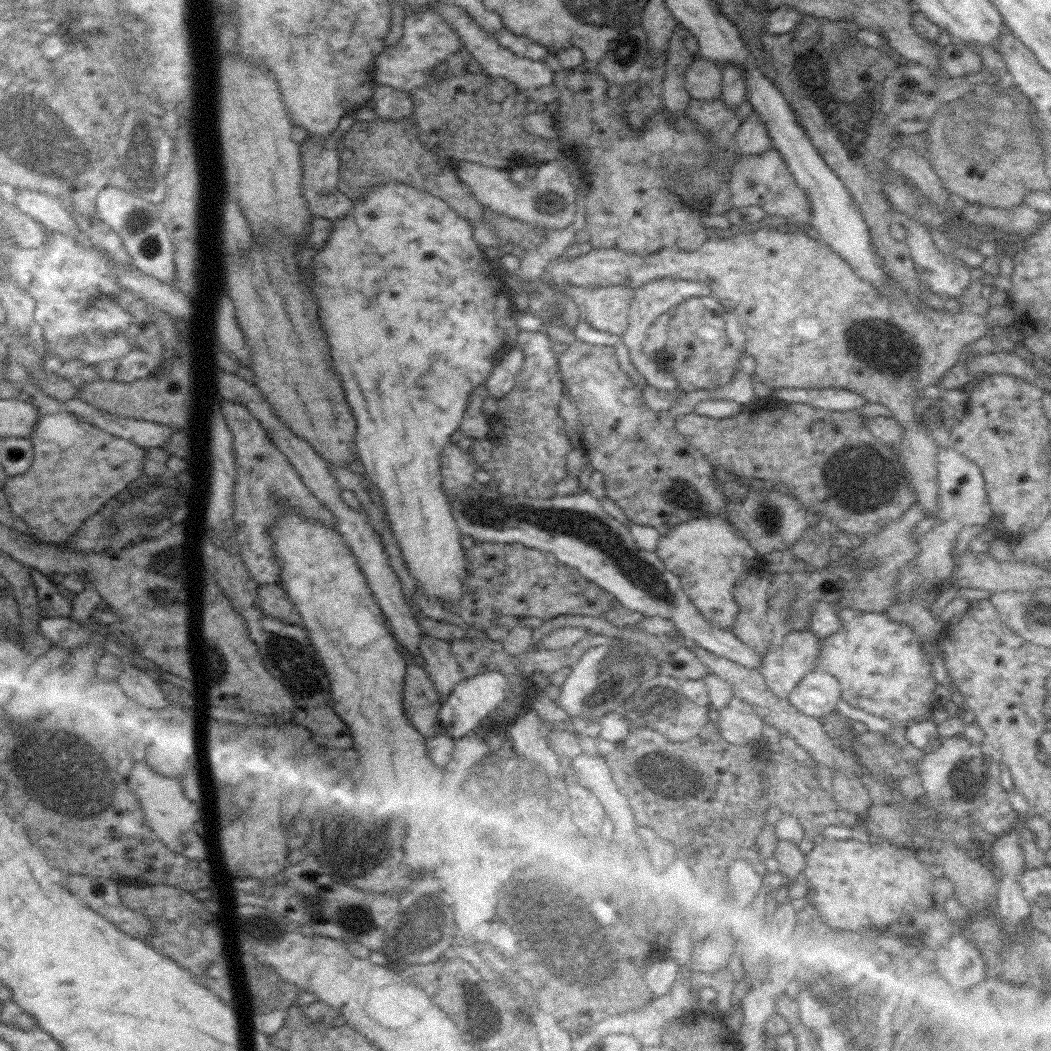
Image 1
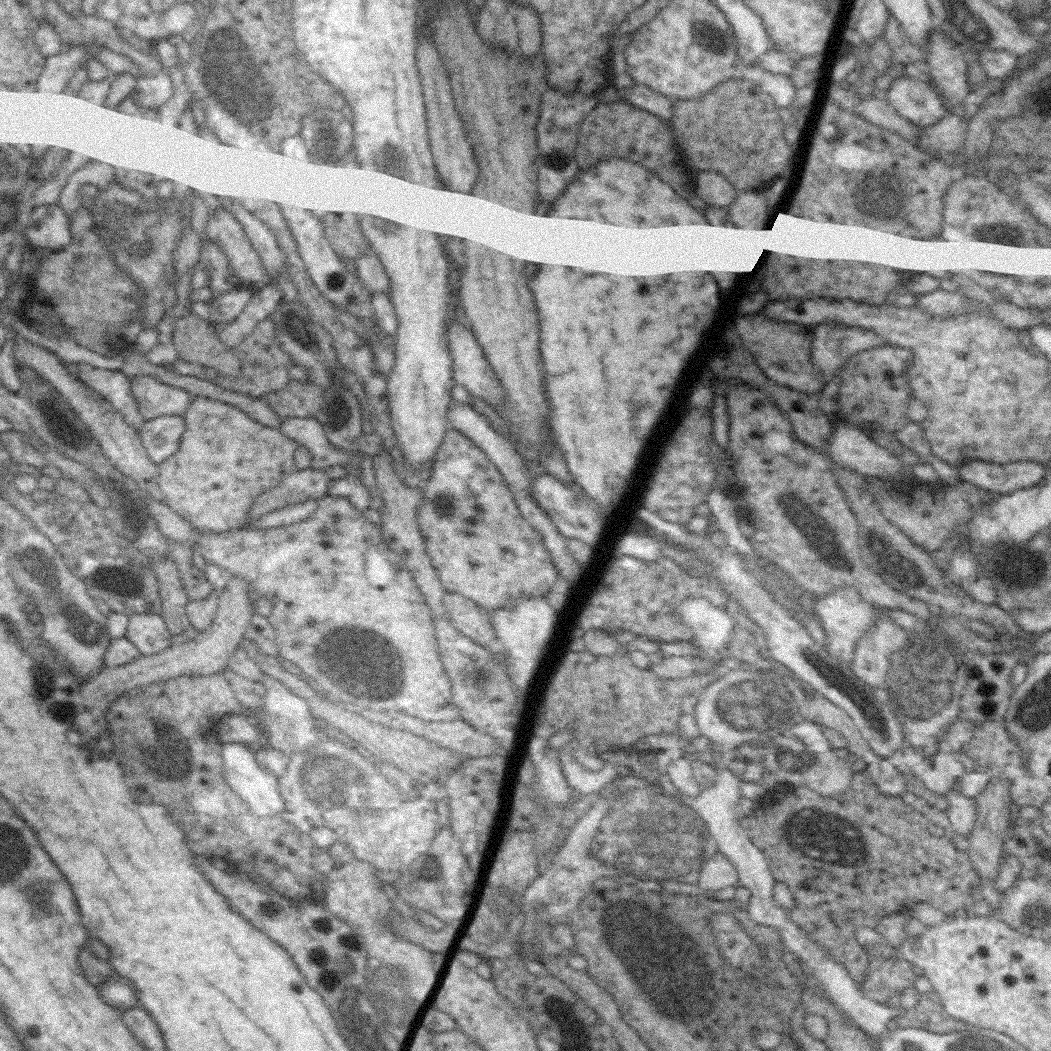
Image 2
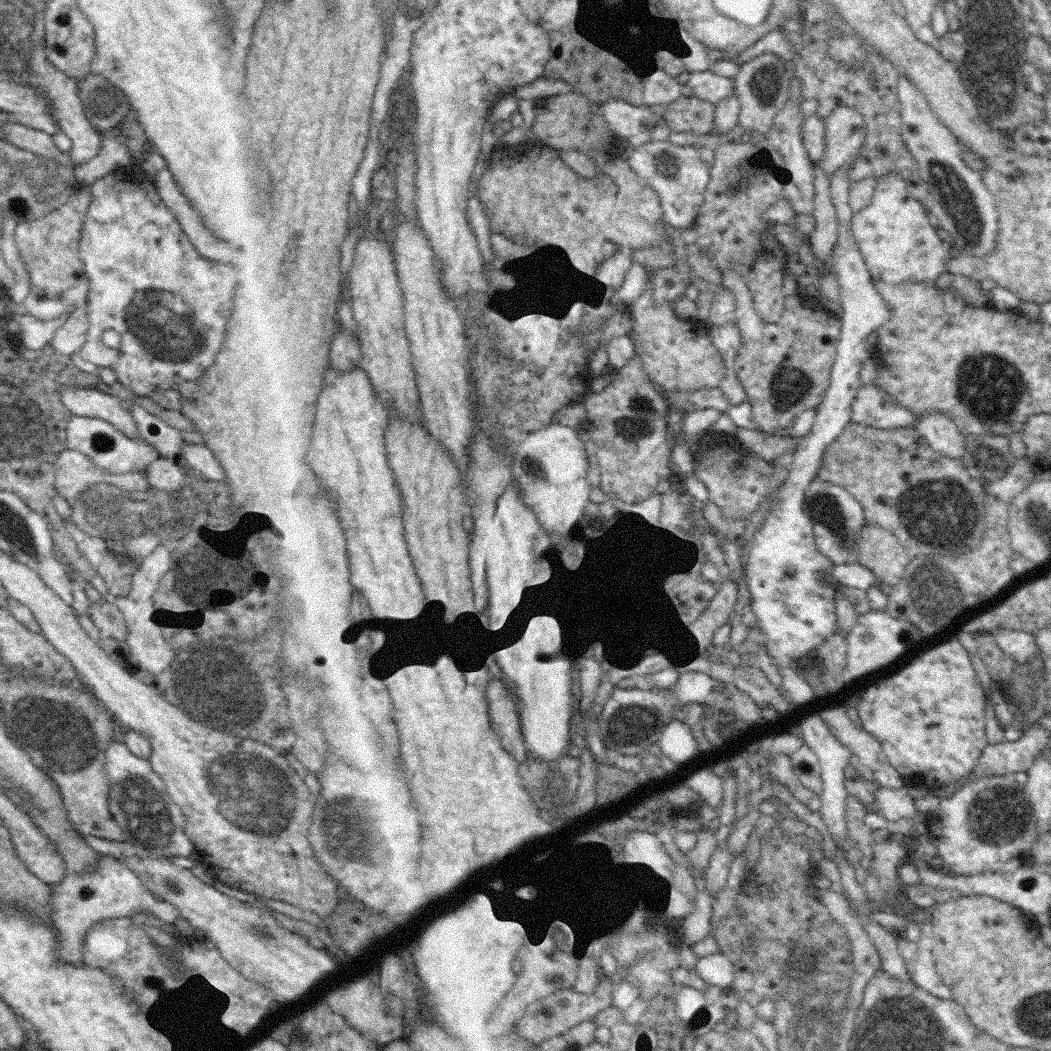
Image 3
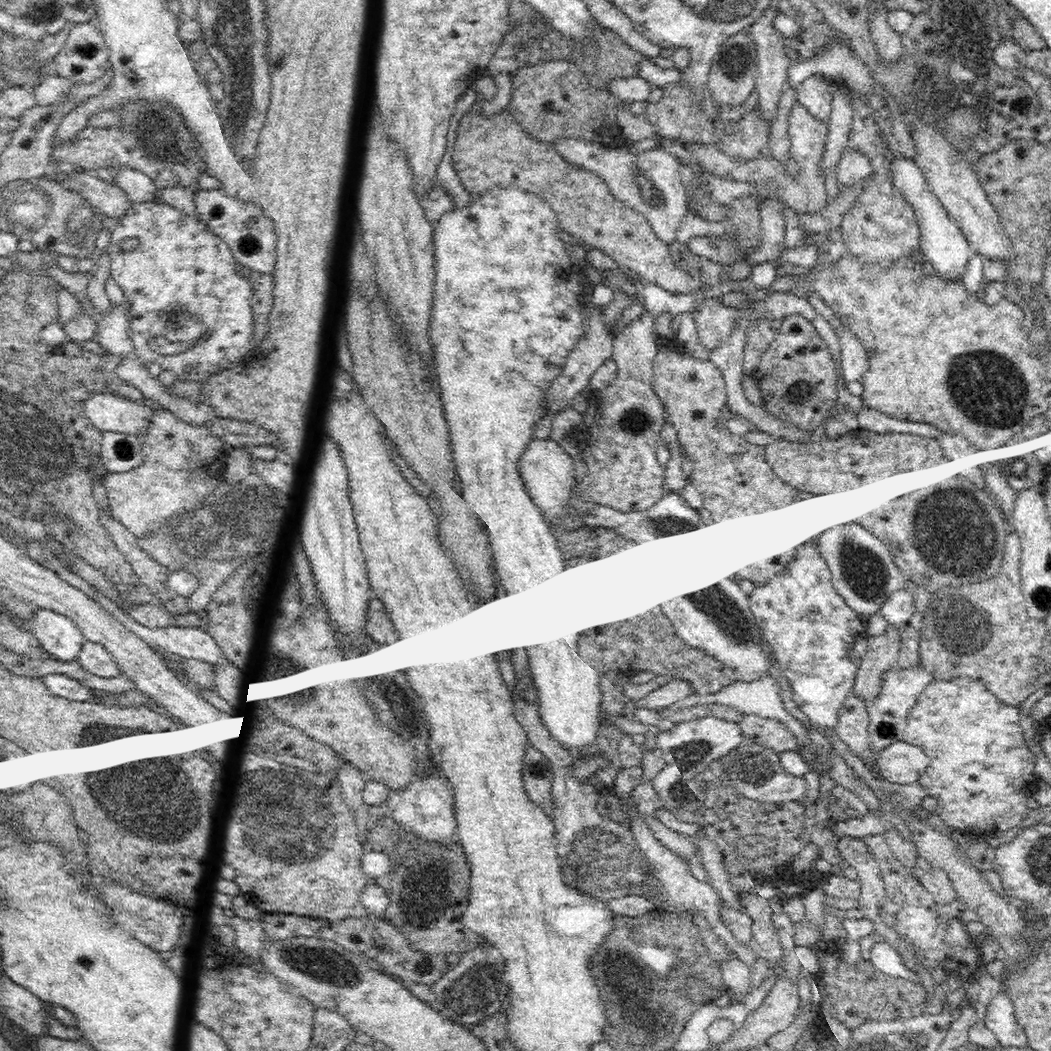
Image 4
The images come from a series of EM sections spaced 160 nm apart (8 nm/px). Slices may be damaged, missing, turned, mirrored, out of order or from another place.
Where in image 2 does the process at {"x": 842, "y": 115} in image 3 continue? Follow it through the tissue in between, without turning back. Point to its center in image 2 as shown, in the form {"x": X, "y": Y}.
{"x": 917, "y": 100}

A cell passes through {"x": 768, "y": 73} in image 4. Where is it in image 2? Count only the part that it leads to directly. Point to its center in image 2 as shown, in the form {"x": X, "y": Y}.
{"x": 873, "y": 21}

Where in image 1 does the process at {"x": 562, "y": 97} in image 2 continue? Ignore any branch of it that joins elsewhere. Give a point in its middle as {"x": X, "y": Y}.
{"x": 321, "y": 163}

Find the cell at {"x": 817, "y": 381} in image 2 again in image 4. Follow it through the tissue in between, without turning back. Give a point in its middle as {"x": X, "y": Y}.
{"x": 714, "y": 321}

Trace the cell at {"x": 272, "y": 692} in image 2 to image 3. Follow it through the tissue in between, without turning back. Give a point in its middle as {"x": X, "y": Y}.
{"x": 144, "y": 637}

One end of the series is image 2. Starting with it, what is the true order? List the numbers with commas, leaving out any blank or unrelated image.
2, 1, 4, 3

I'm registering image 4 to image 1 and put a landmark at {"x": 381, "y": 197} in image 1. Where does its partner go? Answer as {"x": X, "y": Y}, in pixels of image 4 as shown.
{"x": 487, "y": 180}

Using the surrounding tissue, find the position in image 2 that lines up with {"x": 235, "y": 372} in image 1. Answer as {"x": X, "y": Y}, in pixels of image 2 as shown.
{"x": 457, "y": 382}

